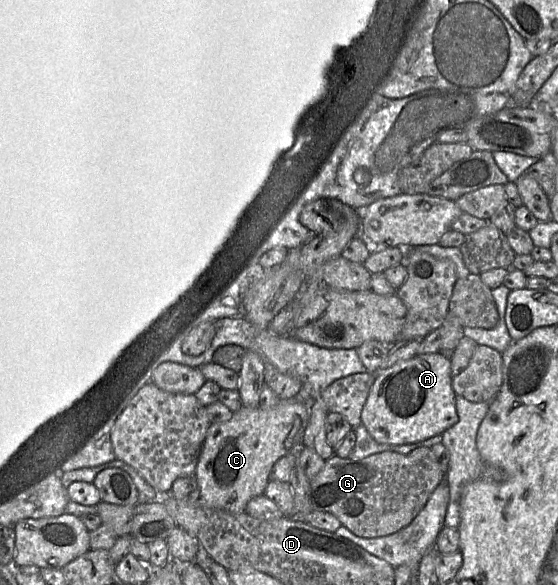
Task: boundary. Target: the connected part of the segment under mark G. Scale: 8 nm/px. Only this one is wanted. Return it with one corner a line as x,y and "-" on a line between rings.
429,447
407,454
384,451
361,460
336,455
310,480
312,511
334,515
352,533
363,538
393,534
408,526
427,504
445,475

